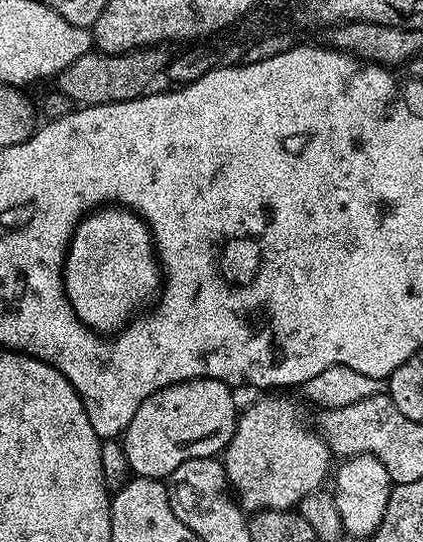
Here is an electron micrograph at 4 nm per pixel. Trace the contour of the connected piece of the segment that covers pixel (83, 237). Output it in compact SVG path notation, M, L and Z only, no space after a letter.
M104 205L85 215L71 235L67 260L63 262L63 288L76 317L92 331L115 333L127 326L146 299L154 300L161 287L161 264L155 254L155 240L147 222L134 211L118 205Z

